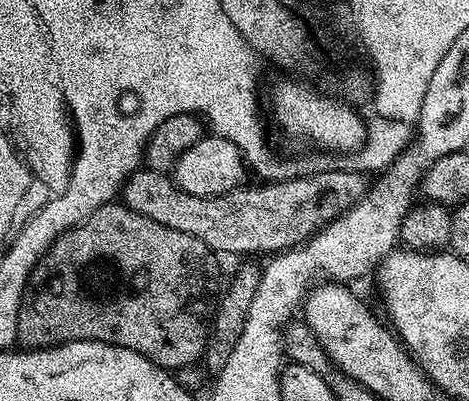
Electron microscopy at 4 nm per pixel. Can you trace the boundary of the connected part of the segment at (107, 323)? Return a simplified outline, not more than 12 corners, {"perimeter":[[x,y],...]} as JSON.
{"perimeter":[[125,203],[37,258],[33,351],[103,341],[203,360],[214,250]]}

